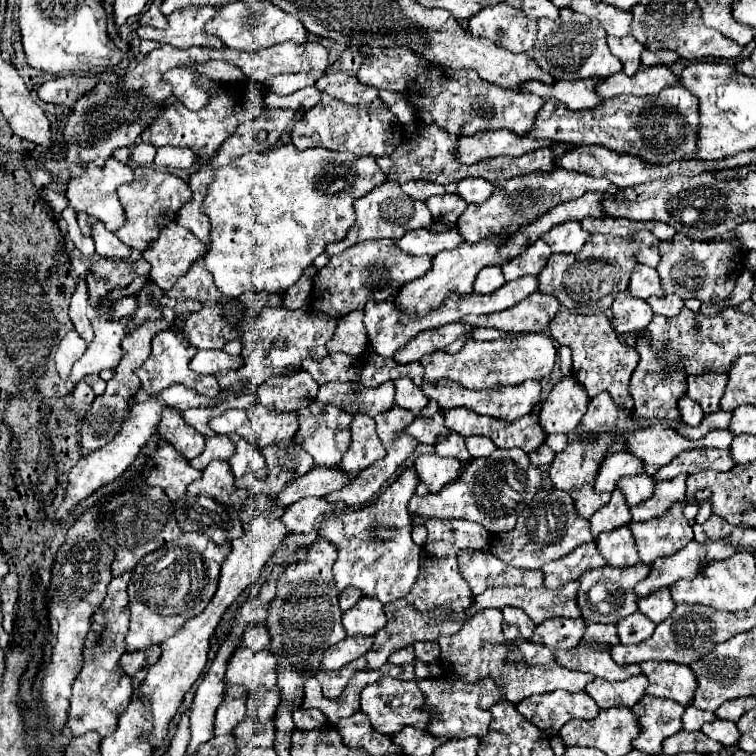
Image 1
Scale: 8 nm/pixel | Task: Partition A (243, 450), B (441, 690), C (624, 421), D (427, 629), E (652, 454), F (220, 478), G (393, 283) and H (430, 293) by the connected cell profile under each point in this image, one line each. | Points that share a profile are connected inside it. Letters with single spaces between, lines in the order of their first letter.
A
B
C E
D
F
G
H

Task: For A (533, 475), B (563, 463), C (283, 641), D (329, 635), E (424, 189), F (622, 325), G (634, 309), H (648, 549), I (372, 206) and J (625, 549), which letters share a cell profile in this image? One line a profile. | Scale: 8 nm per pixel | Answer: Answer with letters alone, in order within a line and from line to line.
A
B
C D
E
F G
H
I
J

